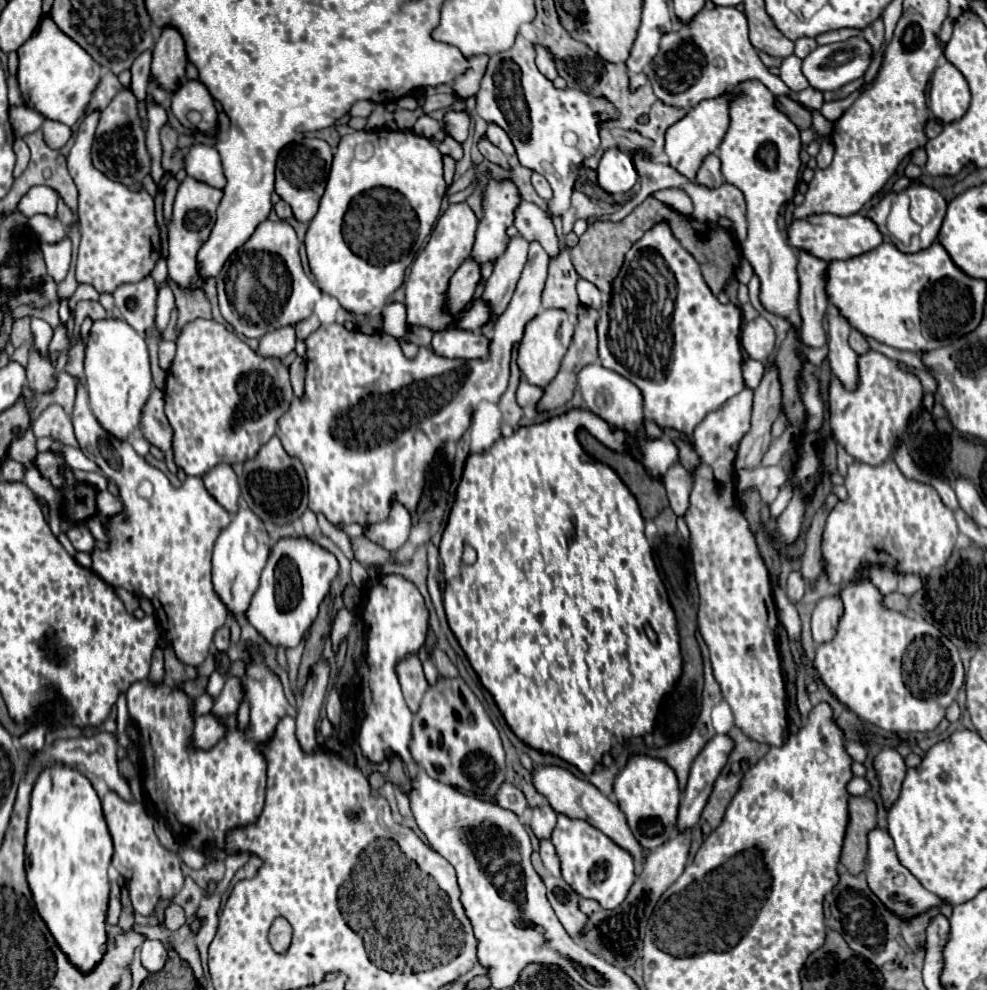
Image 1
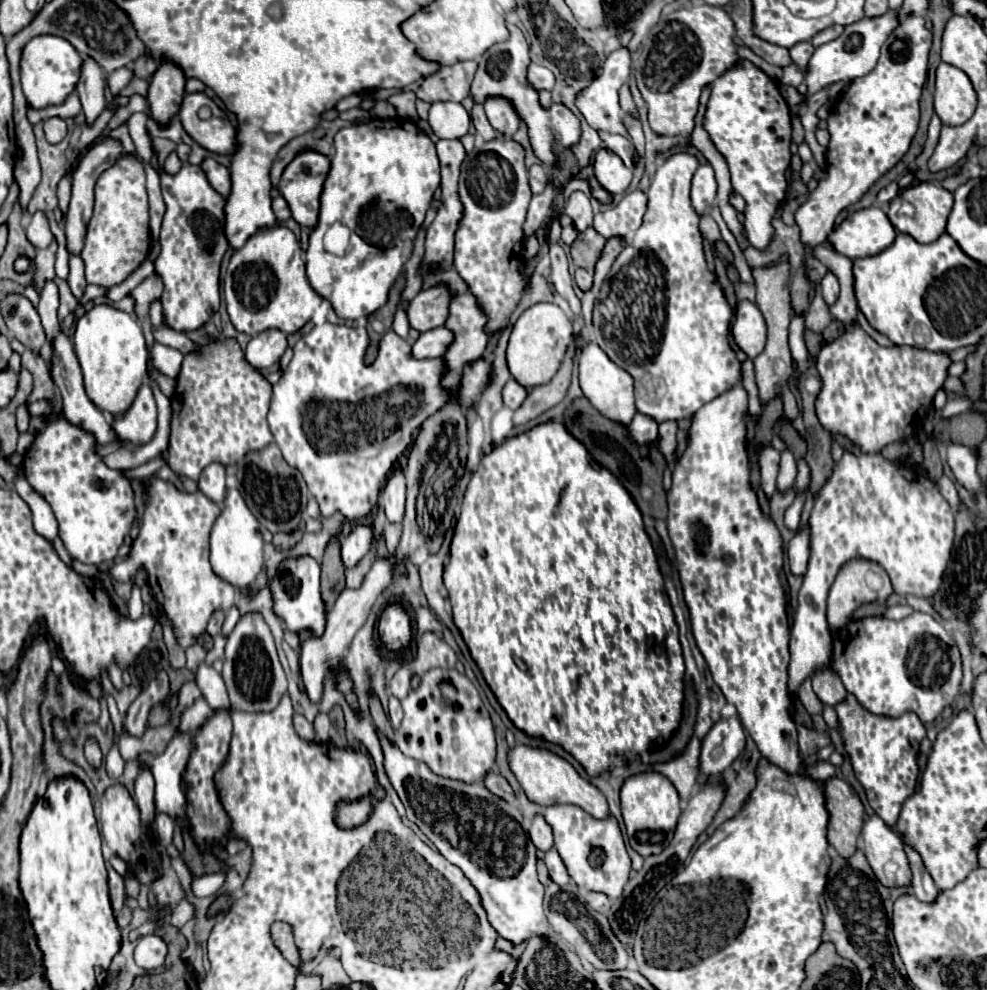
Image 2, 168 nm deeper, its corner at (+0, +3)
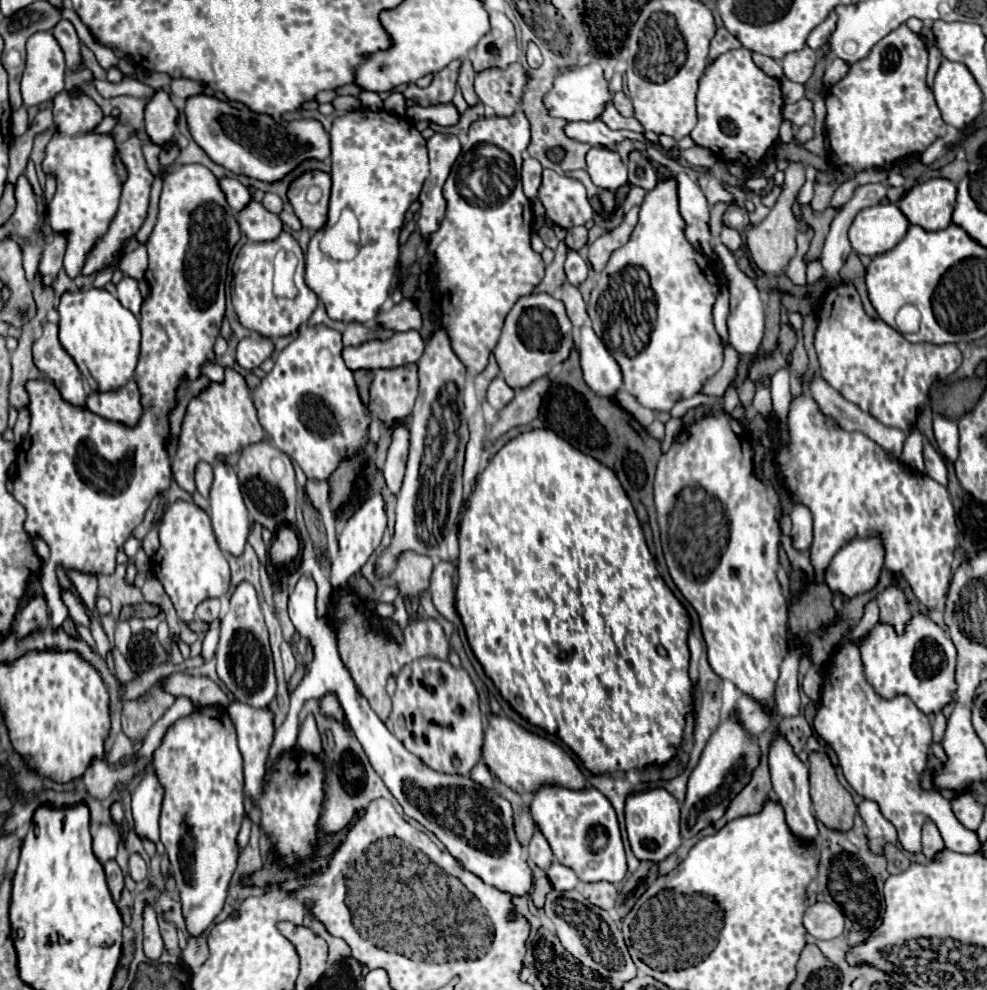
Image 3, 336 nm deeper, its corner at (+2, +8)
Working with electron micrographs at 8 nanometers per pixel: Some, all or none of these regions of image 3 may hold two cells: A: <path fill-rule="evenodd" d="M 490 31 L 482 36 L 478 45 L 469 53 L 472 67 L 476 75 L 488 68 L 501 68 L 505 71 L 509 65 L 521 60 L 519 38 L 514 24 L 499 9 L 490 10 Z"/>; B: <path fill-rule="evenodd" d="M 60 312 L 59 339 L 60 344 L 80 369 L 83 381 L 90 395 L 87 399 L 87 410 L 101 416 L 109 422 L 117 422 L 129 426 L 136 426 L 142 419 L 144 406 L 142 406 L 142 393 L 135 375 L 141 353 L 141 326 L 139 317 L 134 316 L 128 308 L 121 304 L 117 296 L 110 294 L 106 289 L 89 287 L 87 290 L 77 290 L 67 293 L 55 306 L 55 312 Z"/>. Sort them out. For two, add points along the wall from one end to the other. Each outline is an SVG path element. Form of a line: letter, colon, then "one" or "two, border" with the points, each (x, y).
A: one
B: two, border (135, 377), (133, 376), (123, 386), (114, 388), (111, 391), (95, 391), (90, 393)

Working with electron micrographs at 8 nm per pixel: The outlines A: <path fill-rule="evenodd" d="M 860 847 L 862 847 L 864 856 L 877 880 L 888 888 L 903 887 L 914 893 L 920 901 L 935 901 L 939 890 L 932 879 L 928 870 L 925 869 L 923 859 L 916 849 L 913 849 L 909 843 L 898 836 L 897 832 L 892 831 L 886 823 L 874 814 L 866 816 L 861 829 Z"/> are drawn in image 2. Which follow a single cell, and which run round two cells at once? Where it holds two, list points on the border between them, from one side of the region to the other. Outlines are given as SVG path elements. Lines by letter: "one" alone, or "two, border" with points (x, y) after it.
A: two, border (904, 841), (902, 846), (907, 857), (911, 876), (908, 887)

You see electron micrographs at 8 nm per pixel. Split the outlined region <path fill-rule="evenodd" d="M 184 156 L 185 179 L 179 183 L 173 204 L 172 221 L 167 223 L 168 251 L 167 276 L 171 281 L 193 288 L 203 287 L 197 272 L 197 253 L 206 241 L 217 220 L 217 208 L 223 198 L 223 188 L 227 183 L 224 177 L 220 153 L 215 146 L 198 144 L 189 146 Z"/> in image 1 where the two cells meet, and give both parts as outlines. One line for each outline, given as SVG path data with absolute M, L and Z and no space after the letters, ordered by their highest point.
M198 144L189 146L184 156L184 170L186 174L204 182L208 186L223 189L227 180L224 177L220 153L215 146Z
M186 175L176 193L173 204L172 221L167 223L168 251L167 276L171 281L193 288L203 287L203 281L197 272L197 253L203 242L206 241L217 220L217 208L223 198L223 189L208 186Z

